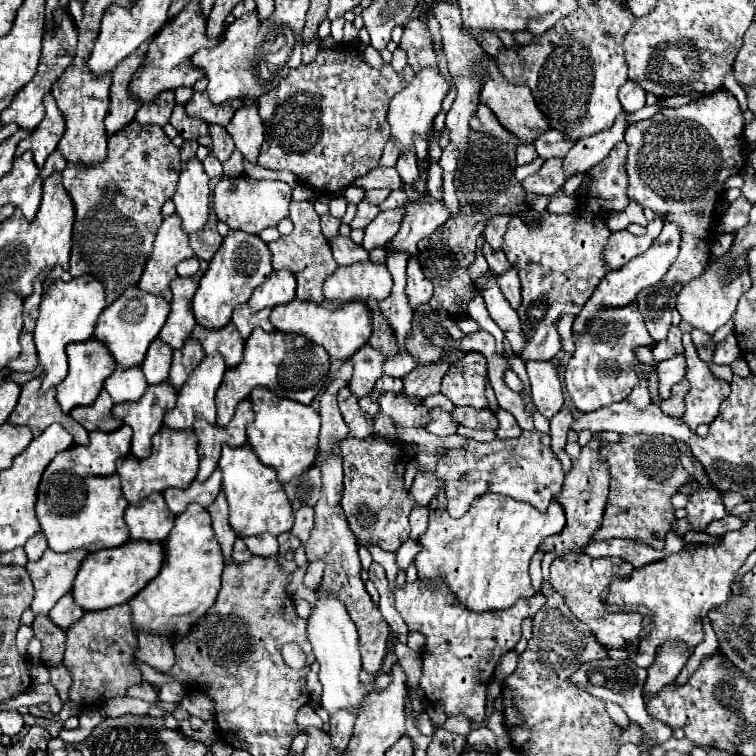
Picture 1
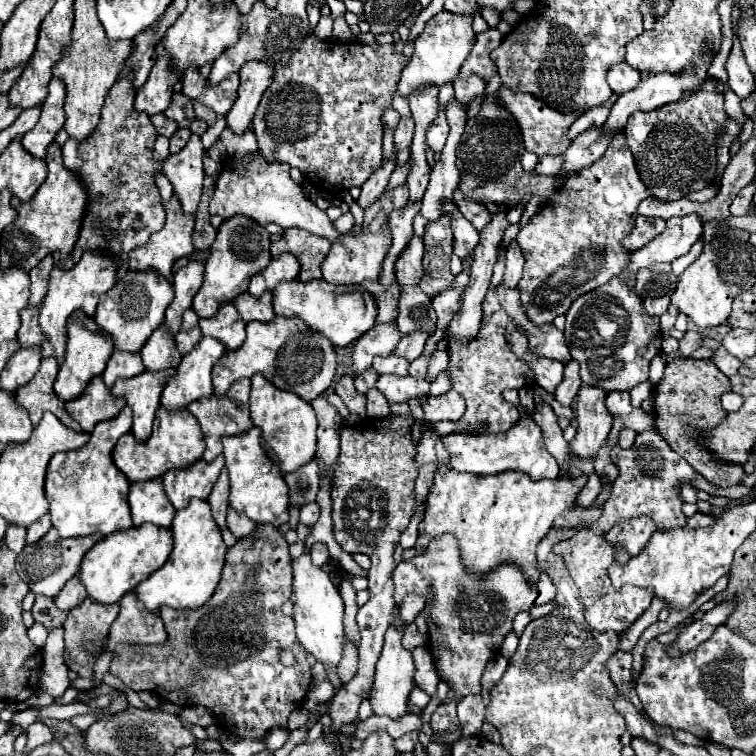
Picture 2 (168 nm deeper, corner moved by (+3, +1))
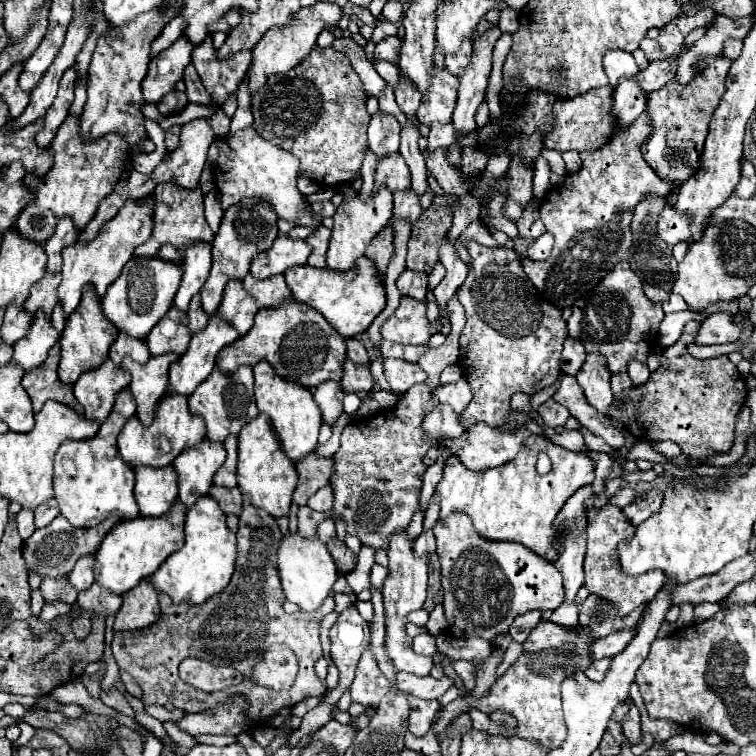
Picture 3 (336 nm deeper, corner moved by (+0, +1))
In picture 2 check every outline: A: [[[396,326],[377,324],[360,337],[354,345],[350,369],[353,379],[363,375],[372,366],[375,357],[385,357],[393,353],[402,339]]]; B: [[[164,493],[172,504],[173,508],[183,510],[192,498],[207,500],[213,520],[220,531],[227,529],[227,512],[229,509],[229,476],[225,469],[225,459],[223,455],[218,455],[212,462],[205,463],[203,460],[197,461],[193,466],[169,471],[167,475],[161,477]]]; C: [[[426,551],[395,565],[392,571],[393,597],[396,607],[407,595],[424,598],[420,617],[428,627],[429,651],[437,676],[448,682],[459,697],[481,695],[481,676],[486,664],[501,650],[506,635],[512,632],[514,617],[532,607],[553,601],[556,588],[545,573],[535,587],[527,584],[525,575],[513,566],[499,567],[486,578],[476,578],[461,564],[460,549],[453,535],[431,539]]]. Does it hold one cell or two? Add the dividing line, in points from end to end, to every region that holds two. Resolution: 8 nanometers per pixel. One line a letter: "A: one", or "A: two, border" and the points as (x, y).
A: one
B: two, border (224, 469), (219, 473), (207, 499)
C: one

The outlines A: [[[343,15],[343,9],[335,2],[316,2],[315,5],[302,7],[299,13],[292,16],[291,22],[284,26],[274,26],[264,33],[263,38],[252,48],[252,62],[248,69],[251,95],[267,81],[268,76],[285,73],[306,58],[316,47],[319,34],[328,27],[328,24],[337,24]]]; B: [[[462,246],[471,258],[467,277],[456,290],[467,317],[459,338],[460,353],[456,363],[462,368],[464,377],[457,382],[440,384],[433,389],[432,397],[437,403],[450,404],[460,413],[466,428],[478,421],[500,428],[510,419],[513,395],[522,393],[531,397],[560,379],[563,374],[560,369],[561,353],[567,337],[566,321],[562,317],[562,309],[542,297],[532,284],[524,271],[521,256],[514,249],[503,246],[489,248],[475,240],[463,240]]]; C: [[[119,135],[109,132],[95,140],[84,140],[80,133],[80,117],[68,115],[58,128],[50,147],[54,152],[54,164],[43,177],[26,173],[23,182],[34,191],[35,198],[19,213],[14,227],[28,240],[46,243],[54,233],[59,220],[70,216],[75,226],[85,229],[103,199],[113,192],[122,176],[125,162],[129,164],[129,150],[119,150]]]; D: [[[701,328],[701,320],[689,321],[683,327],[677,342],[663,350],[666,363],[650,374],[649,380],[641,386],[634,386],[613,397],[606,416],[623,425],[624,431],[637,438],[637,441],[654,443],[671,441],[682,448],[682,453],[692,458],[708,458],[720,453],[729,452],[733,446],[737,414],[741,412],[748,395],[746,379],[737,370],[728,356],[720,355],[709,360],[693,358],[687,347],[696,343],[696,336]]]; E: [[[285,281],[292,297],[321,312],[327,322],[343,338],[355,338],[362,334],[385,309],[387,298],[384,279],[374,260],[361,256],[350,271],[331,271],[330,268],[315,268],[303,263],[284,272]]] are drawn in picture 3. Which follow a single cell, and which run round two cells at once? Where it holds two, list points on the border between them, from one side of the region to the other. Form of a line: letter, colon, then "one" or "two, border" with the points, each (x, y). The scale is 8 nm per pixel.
A: one
B: two, border (464, 377), (470, 385), (472, 396), (461, 413)
C: one
D: one
E: one

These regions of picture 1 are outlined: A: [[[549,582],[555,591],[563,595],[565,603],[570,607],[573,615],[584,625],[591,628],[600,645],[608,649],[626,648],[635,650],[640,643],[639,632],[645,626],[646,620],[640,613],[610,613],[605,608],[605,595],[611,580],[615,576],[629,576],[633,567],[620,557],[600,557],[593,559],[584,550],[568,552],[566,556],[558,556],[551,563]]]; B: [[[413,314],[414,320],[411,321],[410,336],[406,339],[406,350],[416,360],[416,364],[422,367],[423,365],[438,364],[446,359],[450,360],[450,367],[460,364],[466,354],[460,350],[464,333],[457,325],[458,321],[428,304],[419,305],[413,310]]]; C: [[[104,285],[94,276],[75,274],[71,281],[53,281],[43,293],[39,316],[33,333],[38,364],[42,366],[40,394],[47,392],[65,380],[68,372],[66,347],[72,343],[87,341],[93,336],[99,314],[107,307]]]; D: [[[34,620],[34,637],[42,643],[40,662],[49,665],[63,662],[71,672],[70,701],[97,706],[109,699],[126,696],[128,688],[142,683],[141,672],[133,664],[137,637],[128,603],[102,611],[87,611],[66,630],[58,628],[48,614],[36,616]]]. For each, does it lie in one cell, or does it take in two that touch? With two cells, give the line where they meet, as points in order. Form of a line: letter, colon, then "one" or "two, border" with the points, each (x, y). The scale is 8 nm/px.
A: one
B: one
C: one
D: two, border (66, 630), (65, 646), (63, 661)

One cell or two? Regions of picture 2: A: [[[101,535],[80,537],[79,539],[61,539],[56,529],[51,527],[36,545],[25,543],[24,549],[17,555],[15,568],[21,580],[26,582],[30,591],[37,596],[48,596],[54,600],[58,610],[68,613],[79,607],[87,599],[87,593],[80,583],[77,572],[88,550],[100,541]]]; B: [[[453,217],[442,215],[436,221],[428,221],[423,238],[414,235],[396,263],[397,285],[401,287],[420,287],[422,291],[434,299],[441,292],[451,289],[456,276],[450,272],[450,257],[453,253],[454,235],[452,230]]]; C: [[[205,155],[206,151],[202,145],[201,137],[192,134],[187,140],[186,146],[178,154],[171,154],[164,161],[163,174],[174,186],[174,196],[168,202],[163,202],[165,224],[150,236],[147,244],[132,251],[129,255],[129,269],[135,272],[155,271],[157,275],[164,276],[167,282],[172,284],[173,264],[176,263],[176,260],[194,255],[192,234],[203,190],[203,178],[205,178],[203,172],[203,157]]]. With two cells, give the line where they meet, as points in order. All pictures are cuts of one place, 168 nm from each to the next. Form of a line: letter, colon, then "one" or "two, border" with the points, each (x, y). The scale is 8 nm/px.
A: two, border (76, 575), (61, 588), (59, 594), (53, 599)
B: two, border (423, 238), (424, 252), (421, 262), (424, 272), (419, 286)
C: two, border (174, 194), (183, 212), (194, 215)

